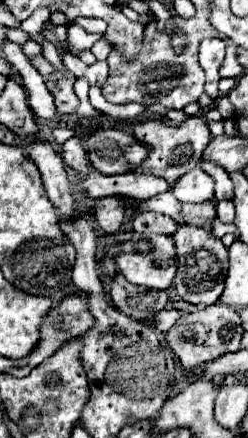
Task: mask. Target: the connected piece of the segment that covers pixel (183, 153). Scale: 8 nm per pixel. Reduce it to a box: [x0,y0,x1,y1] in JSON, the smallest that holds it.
[134,115,212,183]

